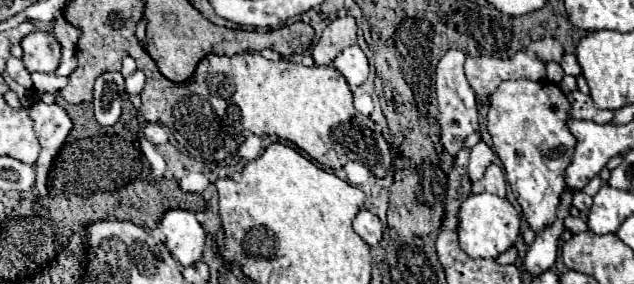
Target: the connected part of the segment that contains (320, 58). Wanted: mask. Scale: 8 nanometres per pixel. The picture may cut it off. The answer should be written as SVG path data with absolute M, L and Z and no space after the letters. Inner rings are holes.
M352 16L336 18L322 32L318 44L312 50L312 58L316 64L328 66L344 48L356 44L356 20Z

